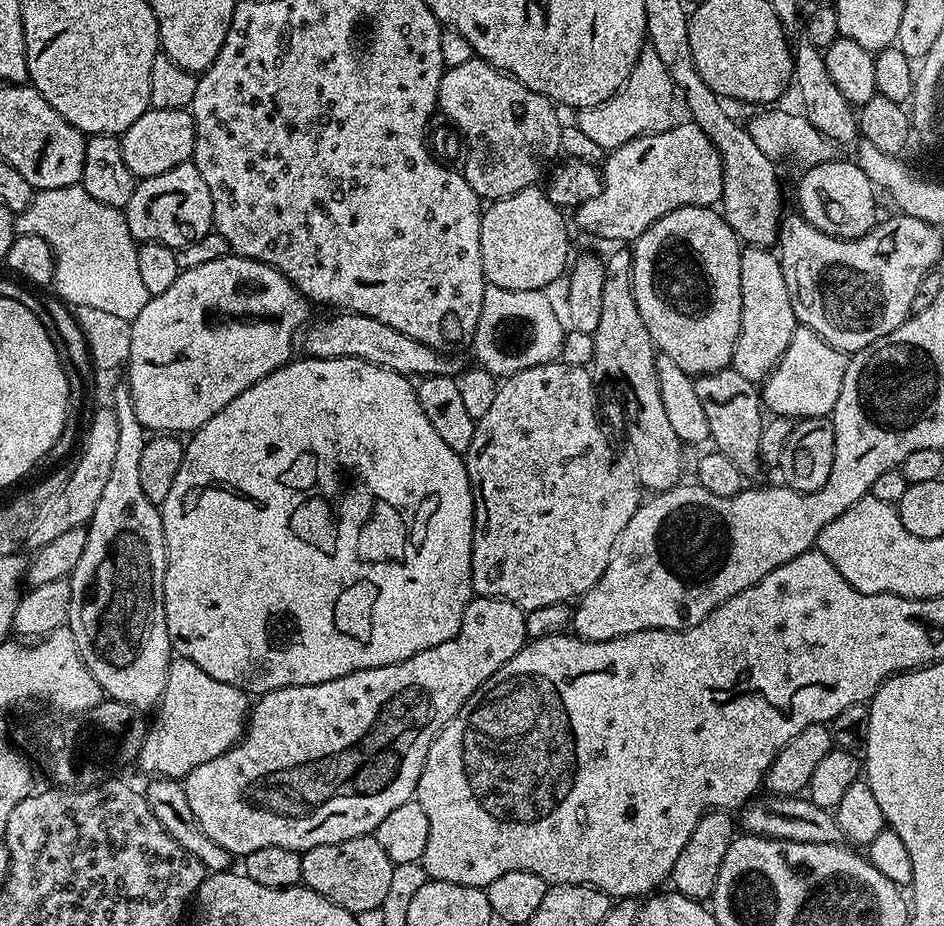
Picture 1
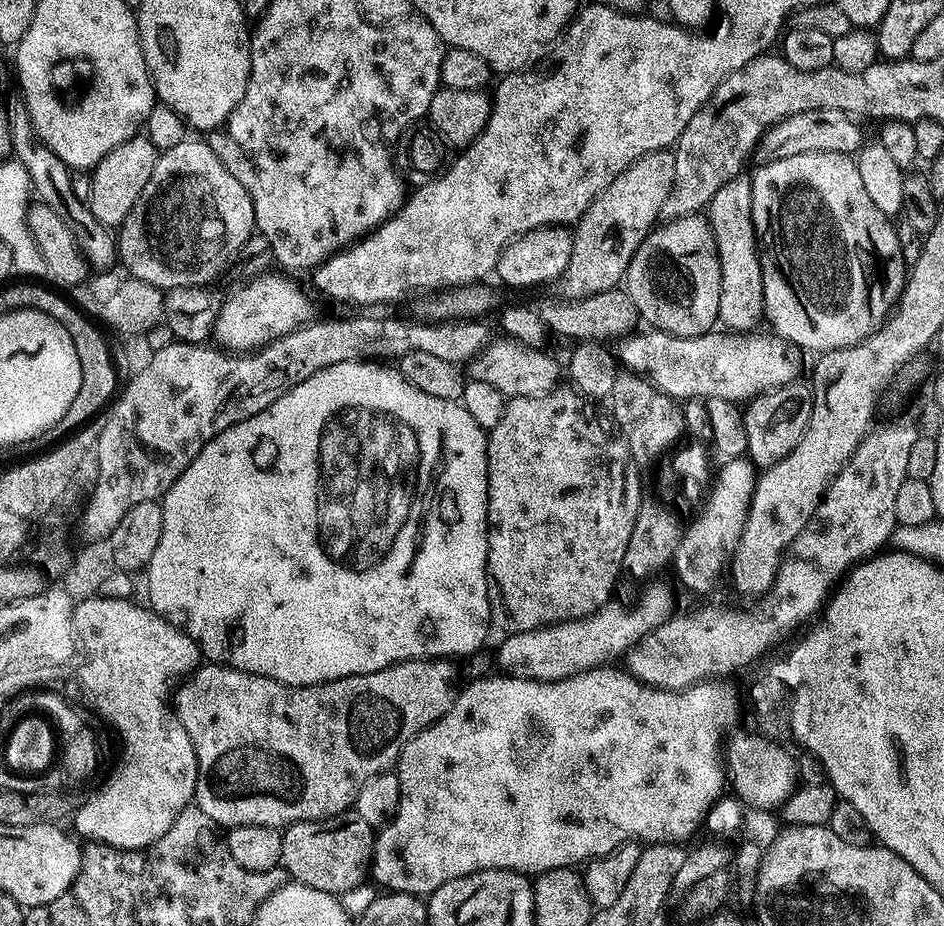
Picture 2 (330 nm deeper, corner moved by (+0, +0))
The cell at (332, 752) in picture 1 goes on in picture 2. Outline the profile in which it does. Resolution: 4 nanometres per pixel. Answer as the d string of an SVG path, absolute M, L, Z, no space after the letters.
M429 658L426 660L403 660L397 664L386 666L382 670L374 670L366 674L343 676L337 680L327 680L321 684L310 684L302 688L271 680L258 674L240 672L236 668L226 668L222 664L205 663L196 669L183 683L174 698L174 711L180 717L186 734L190 734L190 742L194 754L198 758L198 782L194 797L195 807L201 808L218 826L225 824L225 829L241 828L242 826L266 826L267 828L283 829L289 824L297 824L303 820L325 821L339 817L353 807L356 795L374 778L389 771L399 761L400 751L417 736L422 729L428 728L438 718L442 718L454 706L458 695L456 688L456 668L451 659Z

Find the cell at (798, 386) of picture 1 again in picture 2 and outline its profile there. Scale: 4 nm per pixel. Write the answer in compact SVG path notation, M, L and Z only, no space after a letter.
M653 328L647 331L621 345L621 363L680 402L709 396L733 402L752 402L763 392L794 383L804 364L800 357L803 356L802 349L775 334L705 334L690 338L686 344L676 344L676 336L668 332Z

